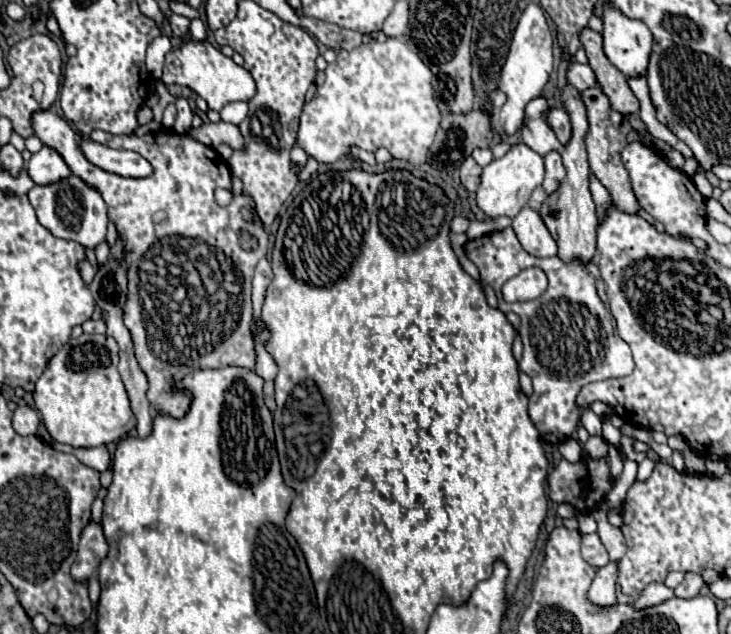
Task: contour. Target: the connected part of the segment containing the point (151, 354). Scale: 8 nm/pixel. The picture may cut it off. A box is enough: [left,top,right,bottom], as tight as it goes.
[33,111,267,417]

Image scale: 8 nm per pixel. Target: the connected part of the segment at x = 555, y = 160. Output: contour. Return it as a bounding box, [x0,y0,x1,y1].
[543,151,565,195]

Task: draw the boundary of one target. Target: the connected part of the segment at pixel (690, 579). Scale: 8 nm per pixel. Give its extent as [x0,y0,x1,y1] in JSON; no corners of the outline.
[675,573,703,599]

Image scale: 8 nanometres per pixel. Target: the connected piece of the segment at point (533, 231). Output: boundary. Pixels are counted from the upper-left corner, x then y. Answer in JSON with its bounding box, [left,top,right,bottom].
[513,207,557,257]

